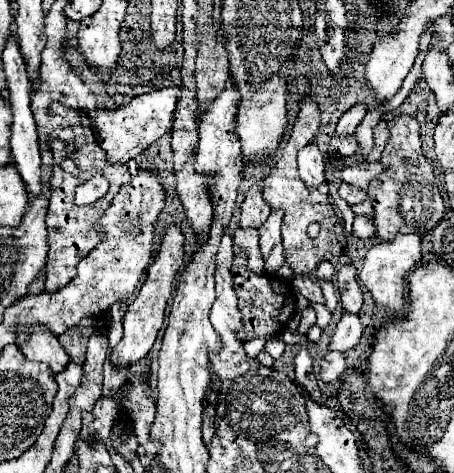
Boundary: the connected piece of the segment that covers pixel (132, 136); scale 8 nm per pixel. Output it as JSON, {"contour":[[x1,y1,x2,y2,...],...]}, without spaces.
{"contour":[[162,88,134,96,126,106,120,106,116,110,94,108,92,112,88,112,92,130,96,132,96,144,106,152,110,164,126,164,170,130,178,92,178,88]]}

